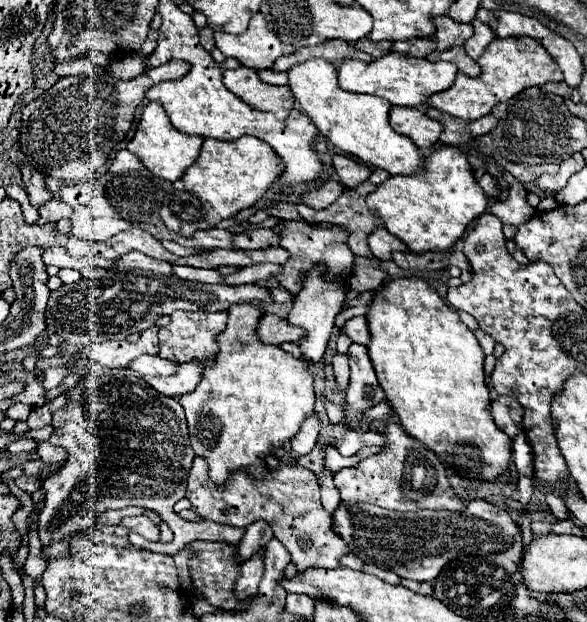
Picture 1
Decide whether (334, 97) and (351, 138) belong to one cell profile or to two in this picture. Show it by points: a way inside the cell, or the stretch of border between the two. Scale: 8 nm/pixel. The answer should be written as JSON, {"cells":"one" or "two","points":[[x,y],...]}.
{"cells":"one","points":[[341,116]]}

